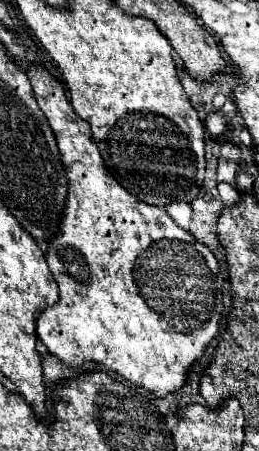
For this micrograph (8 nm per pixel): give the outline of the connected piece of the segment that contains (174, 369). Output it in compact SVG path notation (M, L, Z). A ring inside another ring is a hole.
M23 63L19 65L27 71L35 99L49 119L69 177L61 231L57 239L51 241L47 253L49 269L59 285L59 303L39 315L37 335L49 353L65 365L99 365L103 369L113 369L155 397L167 397L187 385L187 375L193 363L205 355L209 343L219 333L225 311L225 277L219 261L189 231L177 227L165 209L137 201L137 197L127 193L109 175L101 153L91 139L89 123L77 117L57 79L43 69L27 69Z

